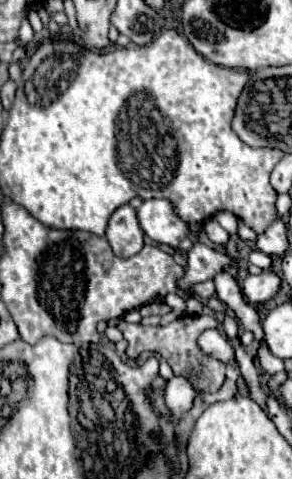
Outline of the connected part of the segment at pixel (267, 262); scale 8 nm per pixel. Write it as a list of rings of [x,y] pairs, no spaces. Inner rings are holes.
[[[253,250],[251,256],[249,256],[249,262],[255,264],[255,266],[259,266],[259,268],[263,268],[263,270],[269,270],[271,268],[271,256],[263,254],[261,250]]]

